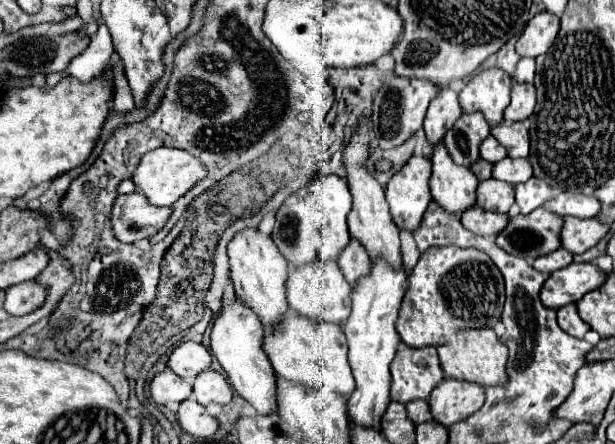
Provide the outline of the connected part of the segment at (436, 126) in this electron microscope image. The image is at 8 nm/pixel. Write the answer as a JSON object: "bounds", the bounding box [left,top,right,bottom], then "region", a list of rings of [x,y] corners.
{"bounds":[424,88,462,146],"region":[[[444,88],[436,100],[432,100],[426,118],[424,118],[424,132],[432,146],[440,144],[444,134],[454,126],[454,122],[462,116],[458,108],[458,94],[450,88]]]}

